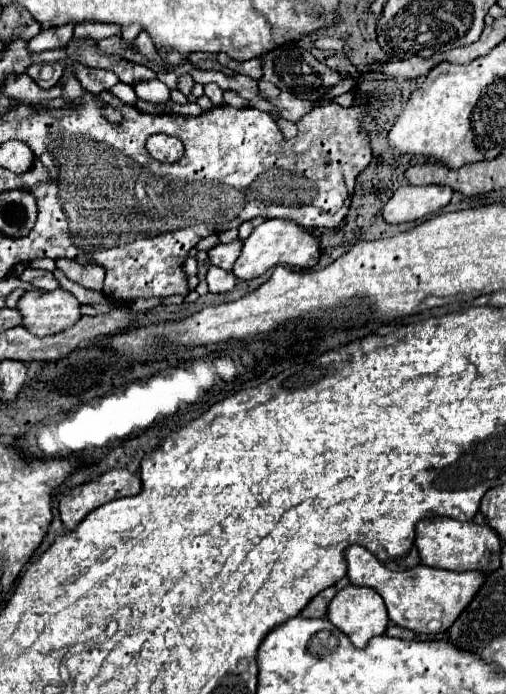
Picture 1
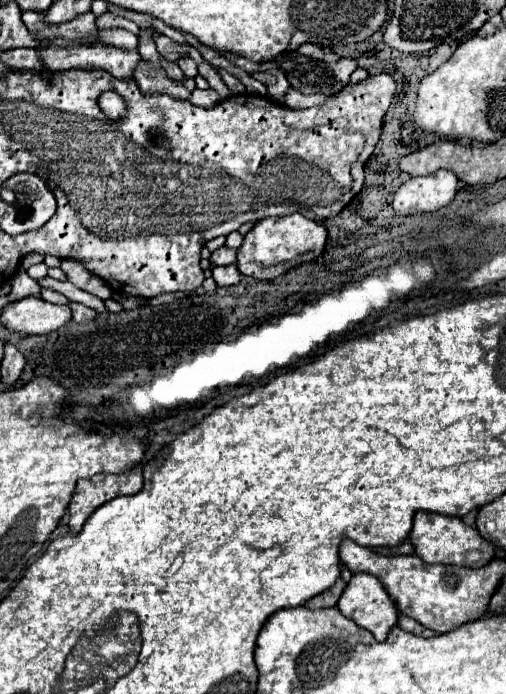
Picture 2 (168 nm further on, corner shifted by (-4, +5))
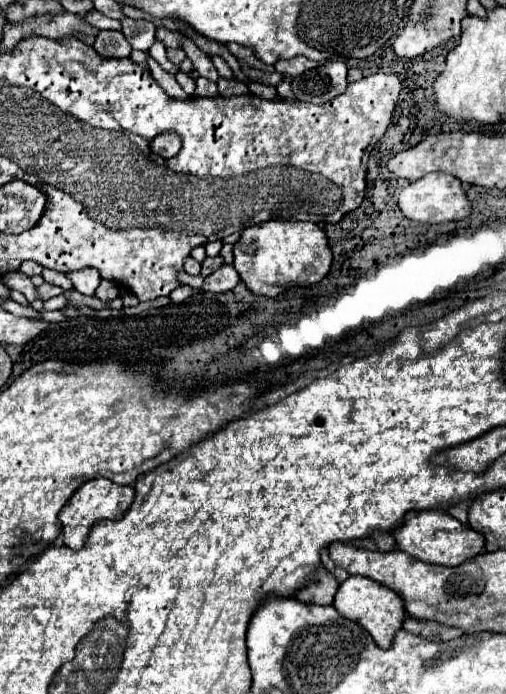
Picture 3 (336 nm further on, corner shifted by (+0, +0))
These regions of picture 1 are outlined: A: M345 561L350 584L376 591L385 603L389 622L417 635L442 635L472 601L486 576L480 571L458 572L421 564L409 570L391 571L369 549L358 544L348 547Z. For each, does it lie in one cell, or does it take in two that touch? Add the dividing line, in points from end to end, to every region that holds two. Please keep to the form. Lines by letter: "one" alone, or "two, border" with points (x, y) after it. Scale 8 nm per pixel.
A: one

